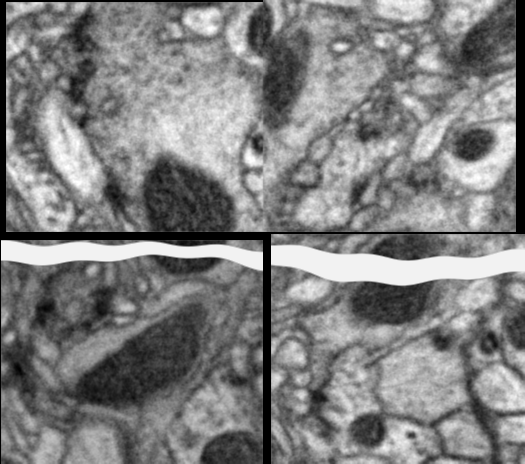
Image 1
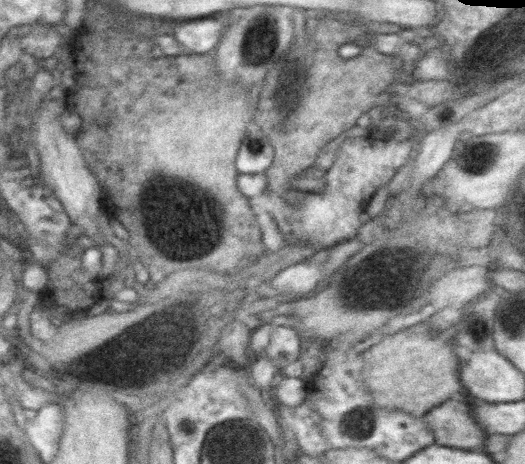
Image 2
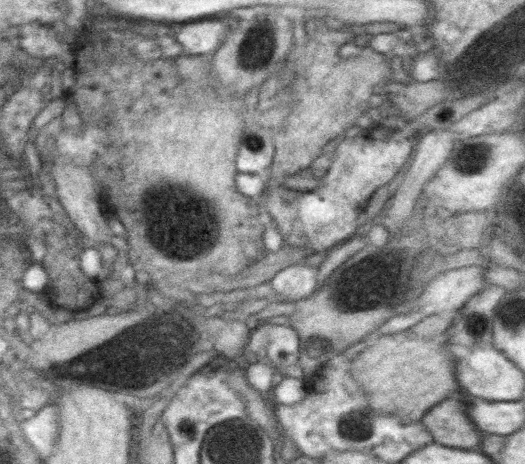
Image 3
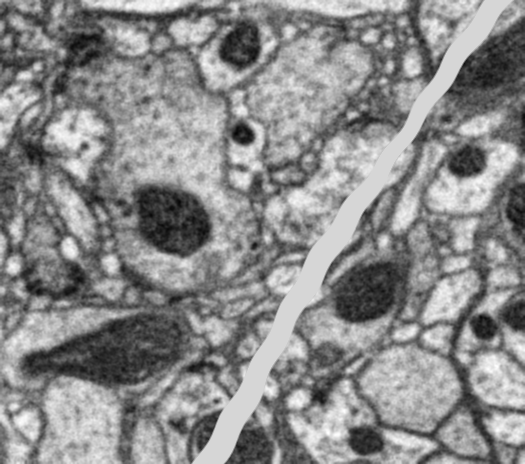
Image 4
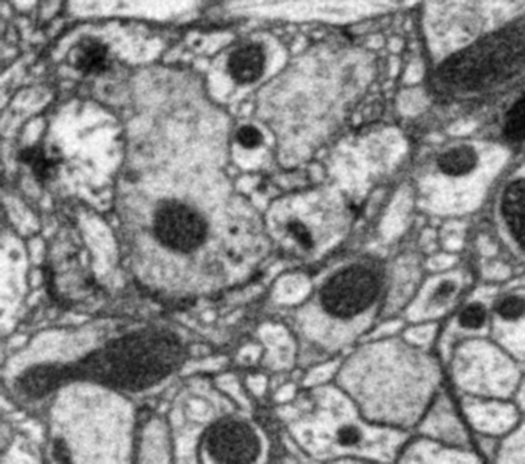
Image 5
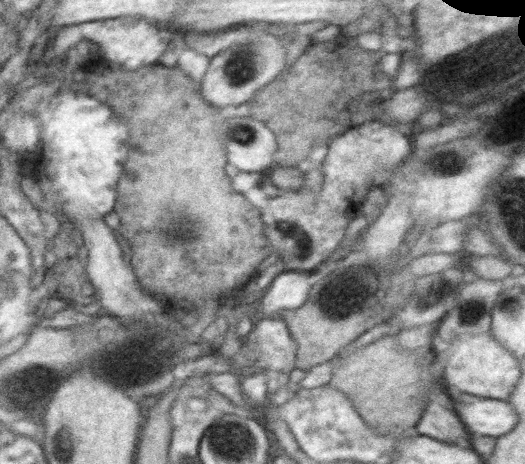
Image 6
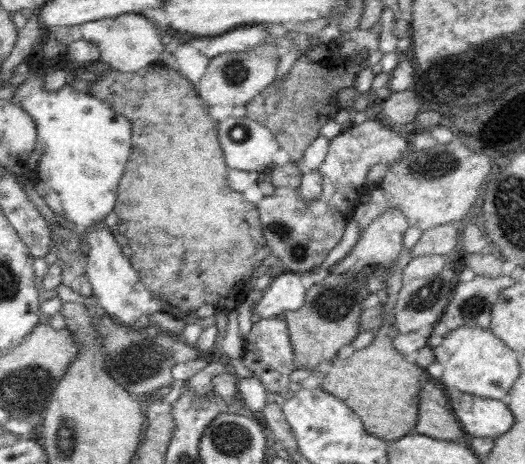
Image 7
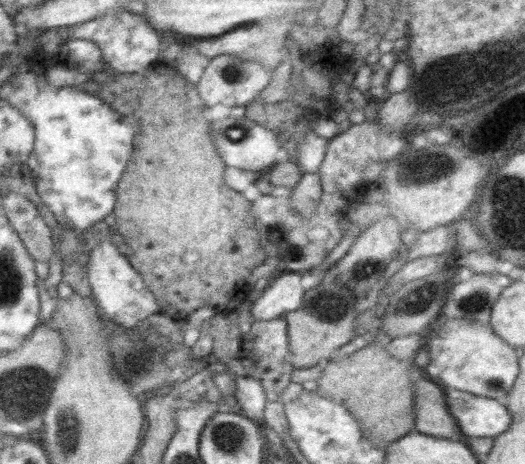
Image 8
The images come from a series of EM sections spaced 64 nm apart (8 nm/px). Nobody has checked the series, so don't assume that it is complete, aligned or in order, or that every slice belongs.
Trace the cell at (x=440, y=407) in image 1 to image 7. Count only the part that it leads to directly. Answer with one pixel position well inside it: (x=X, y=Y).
(x=378, y=383)

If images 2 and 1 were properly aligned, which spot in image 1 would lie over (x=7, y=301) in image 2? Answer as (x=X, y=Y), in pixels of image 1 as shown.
(x=7, y=316)

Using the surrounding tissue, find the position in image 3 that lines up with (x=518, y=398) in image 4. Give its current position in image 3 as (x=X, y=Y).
(x=503, y=388)

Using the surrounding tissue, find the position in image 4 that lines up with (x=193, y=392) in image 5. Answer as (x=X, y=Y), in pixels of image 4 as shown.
(x=185, y=386)

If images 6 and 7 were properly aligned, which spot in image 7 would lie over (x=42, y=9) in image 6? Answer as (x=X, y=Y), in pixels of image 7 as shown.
(x=42, y=9)

